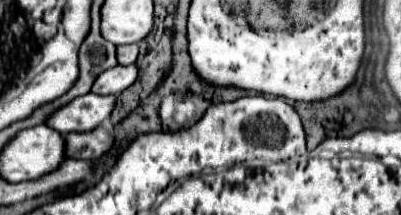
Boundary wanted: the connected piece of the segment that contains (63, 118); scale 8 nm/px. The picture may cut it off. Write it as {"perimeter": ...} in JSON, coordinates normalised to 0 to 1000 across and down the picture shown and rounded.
{"perimeter":[[[217,433],[207,451],[182,460],[172,488],[152,498],[122,553],[117,581],[157,628],[232,609],[237,591],[247,591],[257,563],[277,544],[287,479],[292,479],[287,442],[247,451],[237,433]]]}

